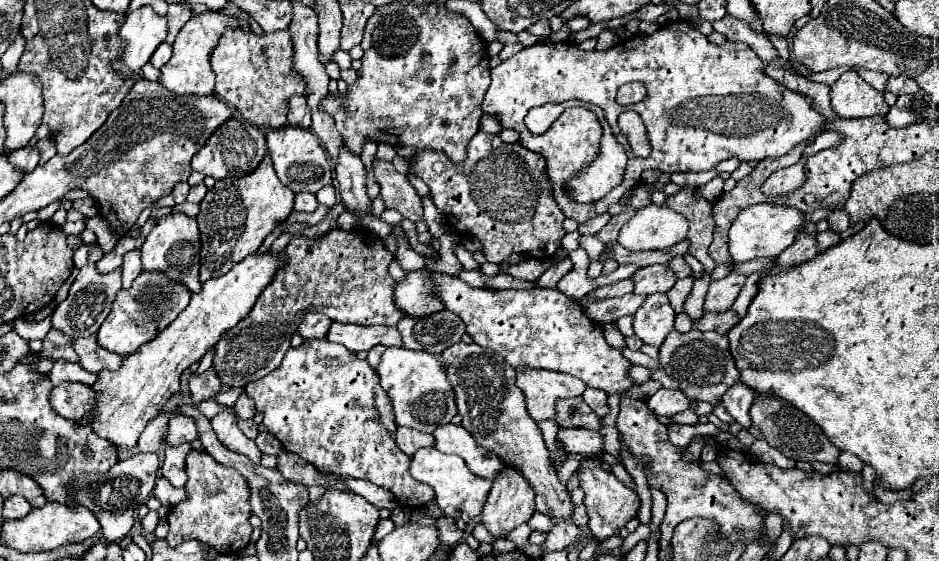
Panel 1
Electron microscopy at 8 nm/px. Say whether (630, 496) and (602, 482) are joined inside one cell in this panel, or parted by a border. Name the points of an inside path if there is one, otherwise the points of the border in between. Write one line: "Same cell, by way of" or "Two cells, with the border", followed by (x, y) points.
Same cell, by way of (609, 493)

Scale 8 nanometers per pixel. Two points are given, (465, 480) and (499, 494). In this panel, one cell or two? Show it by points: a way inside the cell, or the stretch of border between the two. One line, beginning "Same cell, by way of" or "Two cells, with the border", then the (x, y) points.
Two cells, with the border (478, 521), (479, 516), (482, 514), (484, 505), (486, 504), (493, 482)

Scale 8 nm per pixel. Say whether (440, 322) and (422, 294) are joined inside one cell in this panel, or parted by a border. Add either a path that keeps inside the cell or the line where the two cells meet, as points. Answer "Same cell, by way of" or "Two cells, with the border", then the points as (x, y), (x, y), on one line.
Two cells, with the border (405, 316), (413, 318), (427, 317), (428, 315), (433, 315), (434, 313), (445, 310)

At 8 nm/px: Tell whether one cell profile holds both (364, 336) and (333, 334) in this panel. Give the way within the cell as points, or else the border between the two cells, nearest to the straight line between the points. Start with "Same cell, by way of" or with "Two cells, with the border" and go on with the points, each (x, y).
Same cell, by way of (360, 340), (343, 339)

